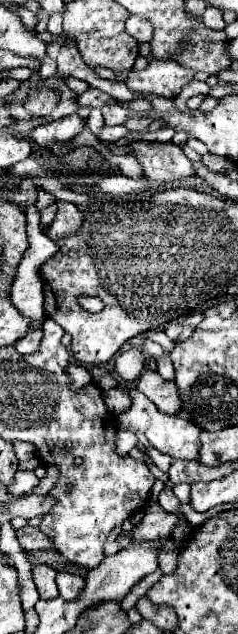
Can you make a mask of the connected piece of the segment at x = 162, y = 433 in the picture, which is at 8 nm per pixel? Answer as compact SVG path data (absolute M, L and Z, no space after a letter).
M131 390L131 400L133 406L117 416L117 424L119 430L129 430L129 432L143 432L149 442L163 454L169 454L171 458L181 458L181 460L199 460L199 448L201 448L201 440L199 434L201 430L197 428L197 424L193 424L191 420L185 420L181 416L169 416L159 412L153 402L149 402L141 392Z

